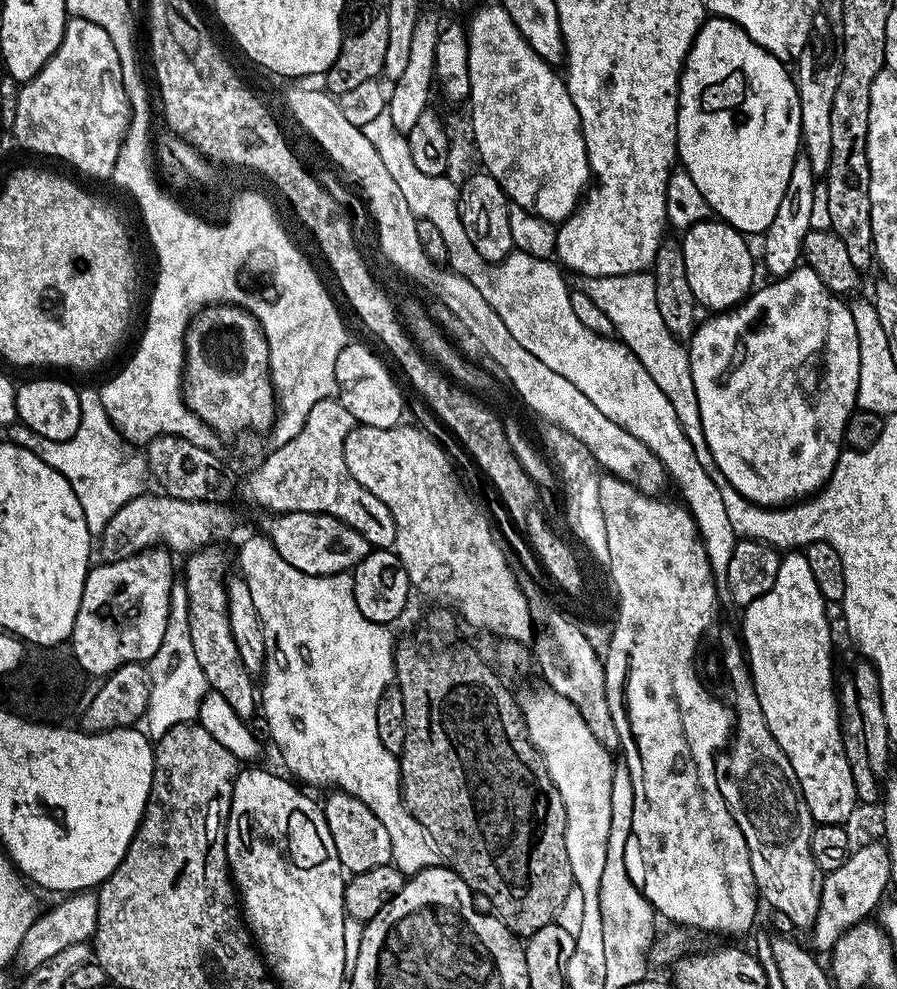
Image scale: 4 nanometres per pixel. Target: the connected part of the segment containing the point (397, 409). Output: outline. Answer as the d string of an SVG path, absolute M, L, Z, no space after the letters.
M349 342L336 363L336 390L338 399L355 418L357 425L375 428L394 428L404 416L404 396L392 377L392 372L364 344Z

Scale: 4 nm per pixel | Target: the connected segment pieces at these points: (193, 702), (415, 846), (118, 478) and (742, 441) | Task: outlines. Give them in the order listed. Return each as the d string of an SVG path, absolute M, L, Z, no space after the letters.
M183 582L172 585L166 638L162 638L162 646L158 646L158 654L154 654L152 659L147 661L146 667L148 669L147 735L159 738L174 726L195 721L200 714L202 698L210 689L206 682L206 674L202 674L202 666L198 666L194 646L190 643L190 610L186 586Z
M255 534L240 548L240 568L238 568L239 575L244 577L246 586L250 586L250 594L254 598L254 606L262 609L260 613L260 620L264 623L264 641L266 642L266 654L264 655L264 670L262 679L264 679L264 688L262 684L262 714L268 723L268 735L271 743L276 743L276 748L280 751L280 756L284 759L284 764L293 772L291 775L297 781L305 780L308 784L329 784L327 787L332 790L339 790L350 794L354 798L358 798L358 802L362 802L366 806L370 806L370 810L374 810L374 818L378 818L378 822L382 822L382 826L386 826L386 834L390 834L390 850L392 851L392 863L396 865L398 871L404 873L405 877L418 874L427 868L437 867L441 863L442 856L439 851L434 847L432 839L428 836L428 831L408 812L404 807L403 800L400 799L400 762L397 753L386 750L386 746L382 746L382 738L378 738L378 717L375 713L378 711L378 698L382 698L382 690L386 690L393 683L394 673L396 671L396 661L394 659L394 639L392 640L392 628L387 624L379 624L378 622L370 622L370 618L362 618L362 610L358 610L358 602L354 602L354 590L352 589L352 578L347 572L339 572L333 576L311 576L310 574L302 574L302 570L294 570L294 566L290 566L290 562L286 562L282 558L282 554L278 554L278 550L274 550L274 546L267 540L263 534Z
M95 387L79 389L80 421L78 430L68 440L39 440L32 438L26 447L38 453L42 462L46 462L62 478L70 482L70 490L74 490L74 498L82 506L86 514L86 526L94 534L99 534L114 518L114 514L126 502L145 491L146 460L138 453L137 445L124 439L122 433L113 426L106 410L102 406L102 398Z
M798 266L789 276L782 276L773 279L772 284L768 284L765 288L757 287L755 291L744 297L735 308L731 310L721 311L719 314L712 314L708 321L701 323L696 329L696 333L692 335L690 343L687 345L688 357L690 358L690 374L694 378L694 394L698 394L698 410L702 414L702 434L706 434L706 446L710 450L710 454L714 458L714 462L718 466L718 470L722 470L722 474L726 474L726 482L730 482L730 486L734 486L734 490L738 490L738 494L742 494L750 502L760 504L764 508L778 508L797 503L807 497L816 495L823 488L824 483L830 478L830 474L834 474L834 466L838 462L844 444L844 431L846 430L846 422L851 418L852 413L857 411L856 395L858 394L858 366L860 365L860 351L858 350L858 330L854 330L854 318L852 317L851 307L839 295L836 295L830 289L823 285L822 279L818 278L818 274L809 266Z

